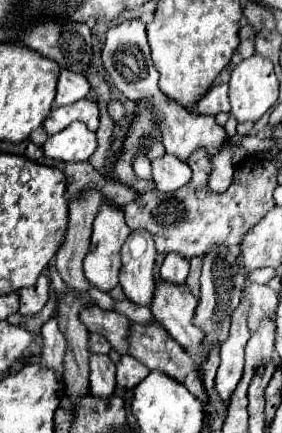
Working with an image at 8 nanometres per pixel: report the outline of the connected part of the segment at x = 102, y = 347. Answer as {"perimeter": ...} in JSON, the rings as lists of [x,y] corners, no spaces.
{"perimeter":[[[90,335],[90,351],[94,353],[110,353],[110,343],[106,343],[106,339],[102,339],[102,335]]]}

